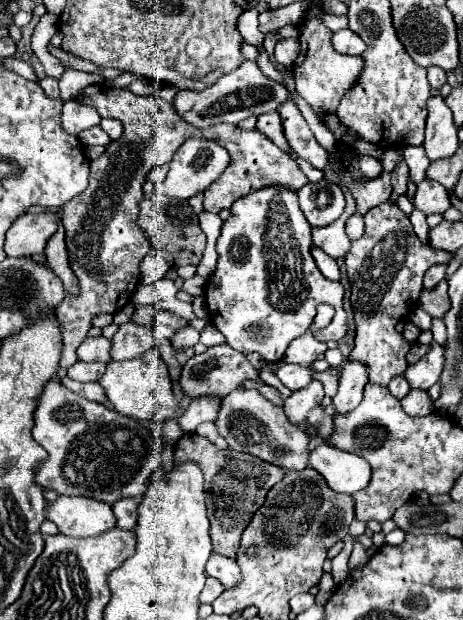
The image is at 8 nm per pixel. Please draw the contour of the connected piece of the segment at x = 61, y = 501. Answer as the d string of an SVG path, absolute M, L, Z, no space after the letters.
M64 494L46 504L46 518L52 520L62 534L76 538L96 536L116 524L110 504L86 496Z

